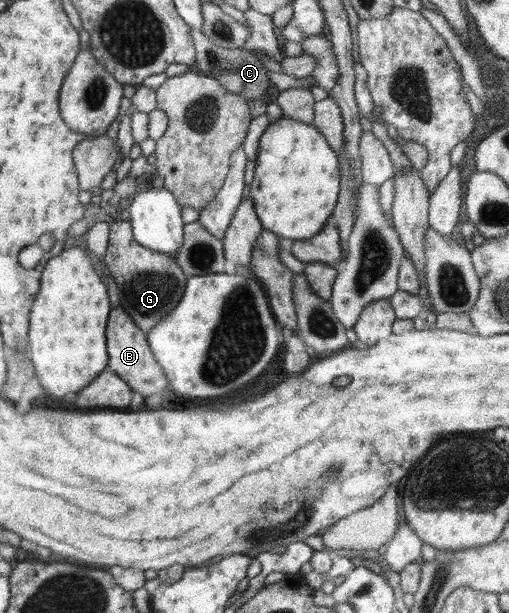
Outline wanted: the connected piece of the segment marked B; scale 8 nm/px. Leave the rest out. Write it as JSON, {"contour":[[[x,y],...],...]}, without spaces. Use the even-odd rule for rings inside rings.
{"contour":[[[119,305],[109,313],[105,335],[109,355],[106,369],[112,370],[120,379],[123,379],[133,393],[140,393],[149,399],[169,386],[163,369],[150,349],[147,334],[134,324],[122,306]]]}

